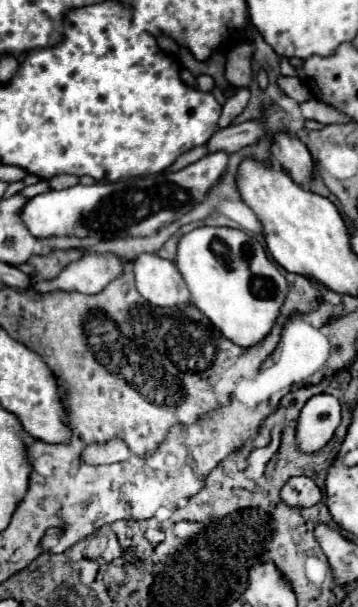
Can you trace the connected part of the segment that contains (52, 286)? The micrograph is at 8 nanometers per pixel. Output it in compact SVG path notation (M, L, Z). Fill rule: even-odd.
M86 254L78 262L72 262L54 280L42 280L36 284L38 292L52 290L76 290L82 294L98 294L104 286L122 274L122 260L114 254Z

